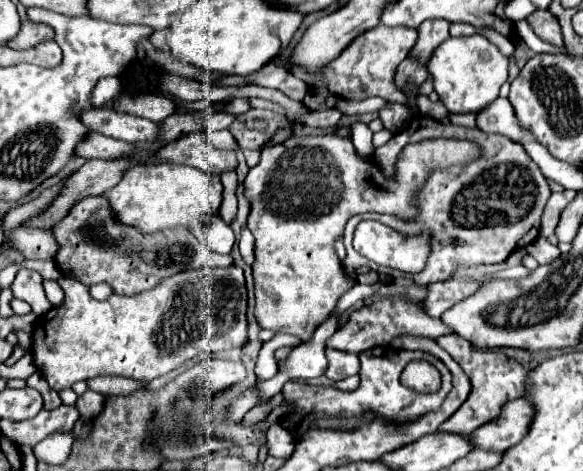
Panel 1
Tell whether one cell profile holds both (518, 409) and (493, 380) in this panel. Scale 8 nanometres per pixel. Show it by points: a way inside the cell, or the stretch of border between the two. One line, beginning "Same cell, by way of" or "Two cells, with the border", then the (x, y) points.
Two cells, with the border (472, 433), (475, 433), (475, 430), (478, 430), (485, 424), (498, 421), (500, 409), (508, 401), (525, 398)

